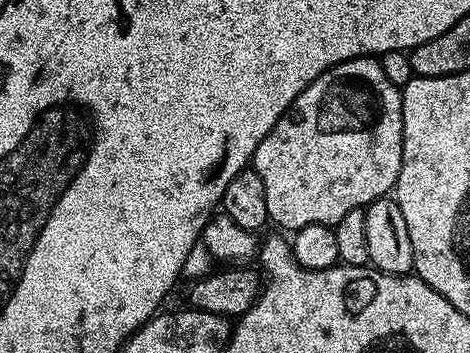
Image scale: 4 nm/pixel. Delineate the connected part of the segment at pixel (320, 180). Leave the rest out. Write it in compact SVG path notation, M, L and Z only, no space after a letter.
M371 56L344 60L340 64L328 68L328 72L316 76L316 80L312 80L312 84L308 84L308 88L304 88L304 92L300 92L300 96L296 96L296 100L286 109L284 116L280 116L280 120L276 120L272 132L268 132L268 136L264 136L264 140L260 140L260 148L256 148L252 168L260 176L260 180L264 180L264 200L268 200L269 221L283 226L287 232L293 232L300 228L308 228L308 224L324 224L333 227L340 220L344 220L344 216L348 216L348 212L363 209L375 202L377 198L387 197L394 189L401 163L402 92L399 87L392 84L392 80L388 80L388 76L384 76L381 61L377 57Z

